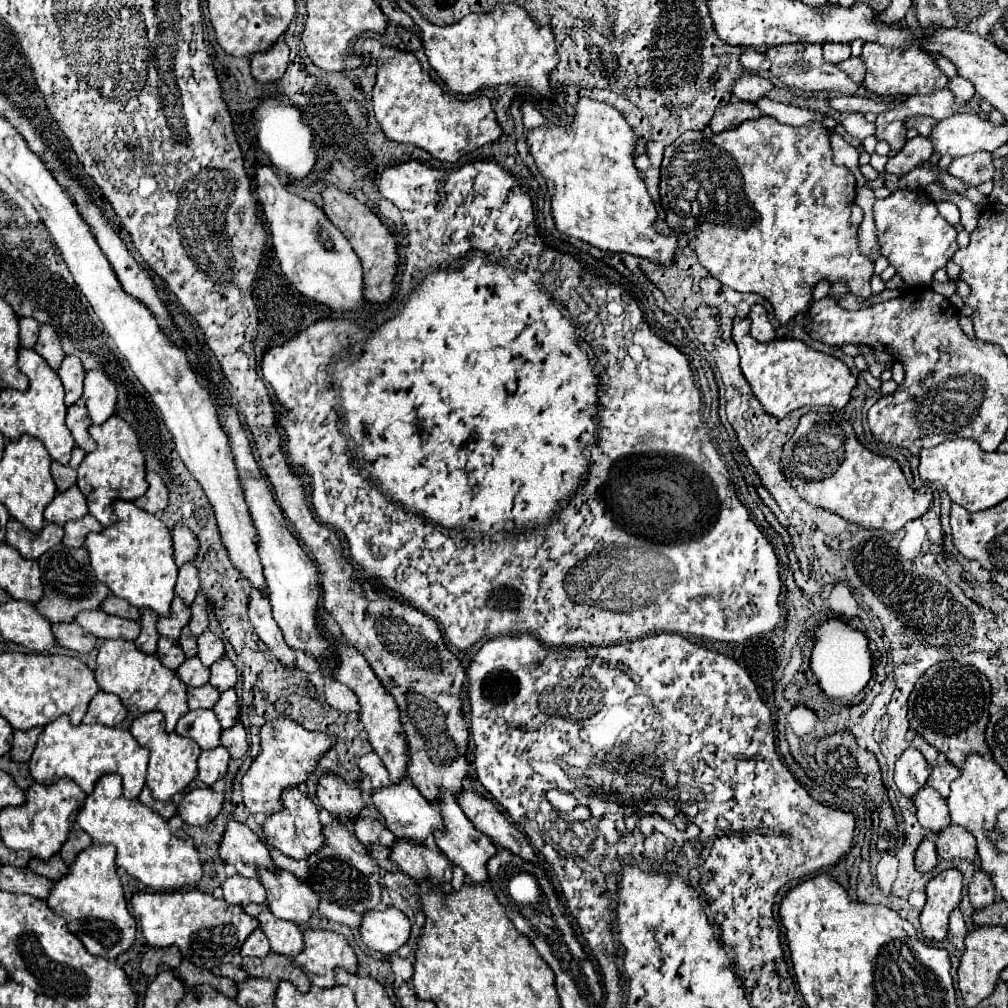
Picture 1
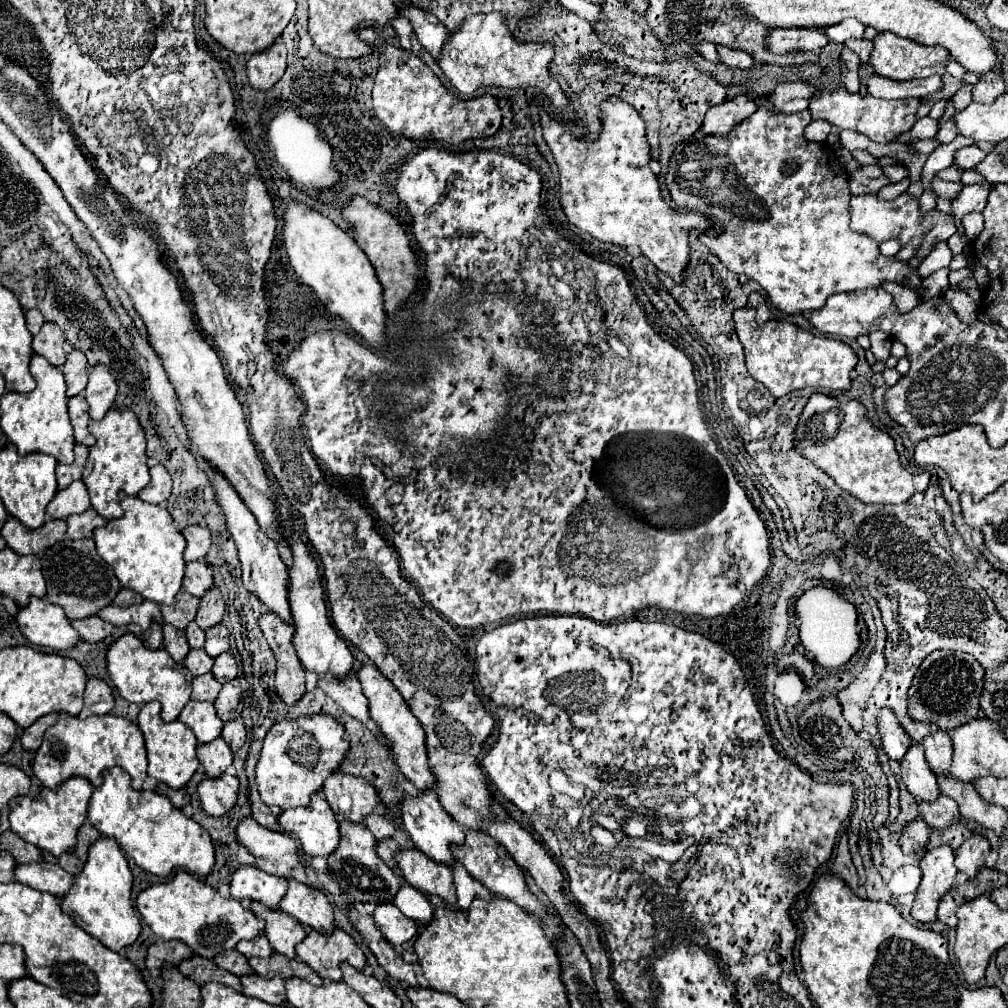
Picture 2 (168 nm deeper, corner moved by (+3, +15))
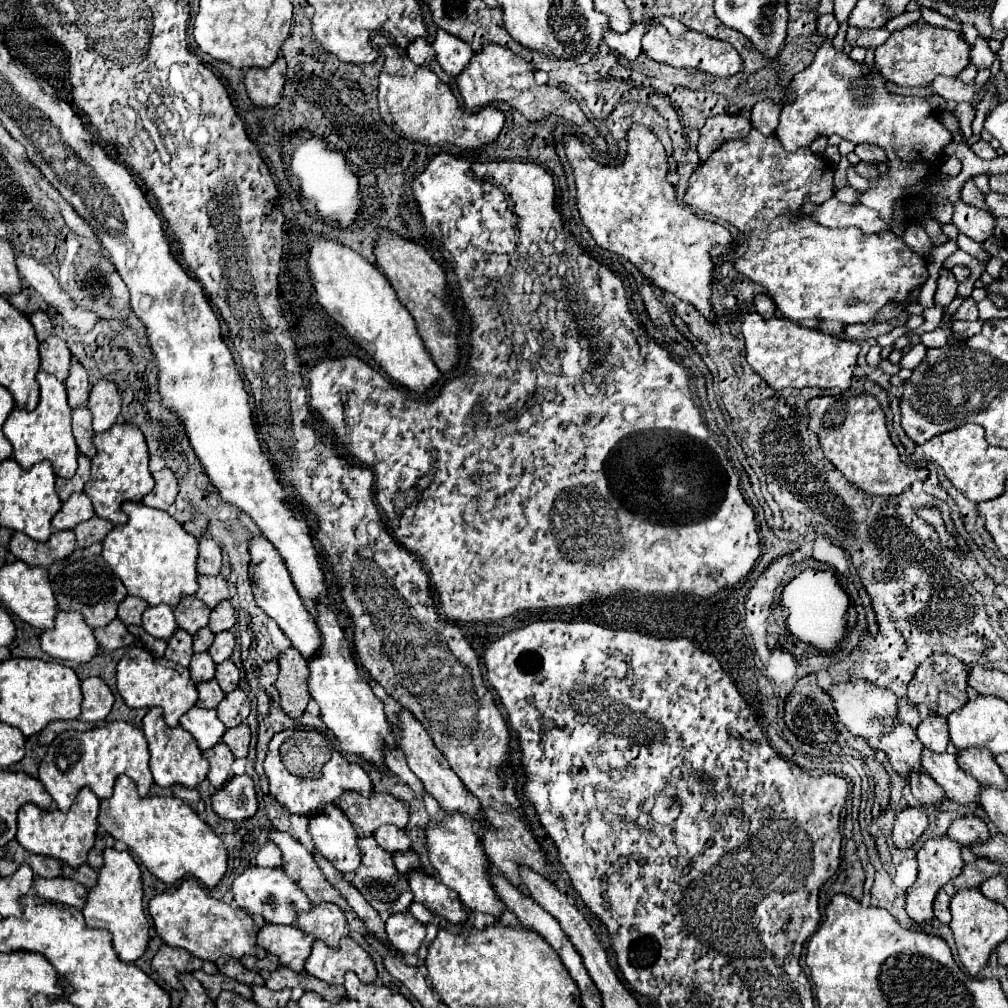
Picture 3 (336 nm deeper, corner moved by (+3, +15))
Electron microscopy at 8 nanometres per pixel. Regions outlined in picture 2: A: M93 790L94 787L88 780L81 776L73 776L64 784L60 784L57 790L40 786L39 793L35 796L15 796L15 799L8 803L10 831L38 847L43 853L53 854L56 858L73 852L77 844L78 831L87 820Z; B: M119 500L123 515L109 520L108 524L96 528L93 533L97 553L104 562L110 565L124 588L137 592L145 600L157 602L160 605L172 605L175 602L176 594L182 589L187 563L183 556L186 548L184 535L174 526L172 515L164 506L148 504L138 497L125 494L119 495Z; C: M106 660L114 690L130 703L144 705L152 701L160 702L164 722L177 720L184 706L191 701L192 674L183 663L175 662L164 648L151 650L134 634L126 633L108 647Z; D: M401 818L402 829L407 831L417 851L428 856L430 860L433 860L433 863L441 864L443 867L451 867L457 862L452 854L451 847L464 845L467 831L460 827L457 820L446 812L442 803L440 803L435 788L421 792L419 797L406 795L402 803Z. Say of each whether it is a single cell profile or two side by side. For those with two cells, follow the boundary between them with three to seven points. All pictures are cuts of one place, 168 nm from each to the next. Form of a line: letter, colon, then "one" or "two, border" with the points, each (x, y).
A: one
B: one
C: one
D: one

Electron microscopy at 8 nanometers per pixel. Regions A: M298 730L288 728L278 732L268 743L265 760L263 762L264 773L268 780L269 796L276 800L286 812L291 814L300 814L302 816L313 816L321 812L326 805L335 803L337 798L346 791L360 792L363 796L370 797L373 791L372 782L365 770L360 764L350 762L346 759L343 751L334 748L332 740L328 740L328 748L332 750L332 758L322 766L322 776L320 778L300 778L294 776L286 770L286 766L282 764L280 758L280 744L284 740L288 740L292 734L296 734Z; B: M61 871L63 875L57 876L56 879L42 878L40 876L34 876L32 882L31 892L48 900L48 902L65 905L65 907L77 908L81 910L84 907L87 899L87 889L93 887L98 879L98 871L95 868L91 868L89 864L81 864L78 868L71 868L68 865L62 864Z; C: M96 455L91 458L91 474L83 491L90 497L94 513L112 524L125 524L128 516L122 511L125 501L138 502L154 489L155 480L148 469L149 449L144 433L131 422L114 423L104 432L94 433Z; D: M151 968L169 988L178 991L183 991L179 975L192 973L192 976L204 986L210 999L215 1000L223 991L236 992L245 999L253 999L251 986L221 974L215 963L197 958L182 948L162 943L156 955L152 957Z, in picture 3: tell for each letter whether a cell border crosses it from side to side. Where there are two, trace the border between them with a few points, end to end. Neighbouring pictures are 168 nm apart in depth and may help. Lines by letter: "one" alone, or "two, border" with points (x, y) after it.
A: one
B: two, border (63, 875), (78, 881), (86, 889)
C: one
D: two, border (219, 971), (208, 973), (196, 969), (192, 973)

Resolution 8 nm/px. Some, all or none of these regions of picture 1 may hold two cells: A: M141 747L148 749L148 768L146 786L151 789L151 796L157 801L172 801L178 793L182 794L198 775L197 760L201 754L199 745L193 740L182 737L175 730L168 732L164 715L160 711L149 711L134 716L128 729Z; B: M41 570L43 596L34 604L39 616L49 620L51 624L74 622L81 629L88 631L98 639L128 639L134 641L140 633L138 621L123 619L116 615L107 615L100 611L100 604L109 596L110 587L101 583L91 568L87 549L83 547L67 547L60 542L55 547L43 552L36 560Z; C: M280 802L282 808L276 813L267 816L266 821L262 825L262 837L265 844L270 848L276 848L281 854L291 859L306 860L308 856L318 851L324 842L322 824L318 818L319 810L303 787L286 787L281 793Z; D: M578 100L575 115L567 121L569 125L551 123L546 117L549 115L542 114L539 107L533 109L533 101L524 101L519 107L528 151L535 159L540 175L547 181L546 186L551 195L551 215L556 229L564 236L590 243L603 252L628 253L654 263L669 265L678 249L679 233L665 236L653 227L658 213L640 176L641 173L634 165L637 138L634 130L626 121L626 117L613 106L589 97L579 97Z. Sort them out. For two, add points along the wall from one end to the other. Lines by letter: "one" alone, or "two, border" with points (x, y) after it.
A: one
B: two, border (99, 609), (84, 609), (73, 619), (74, 621)
C: one
D: one

